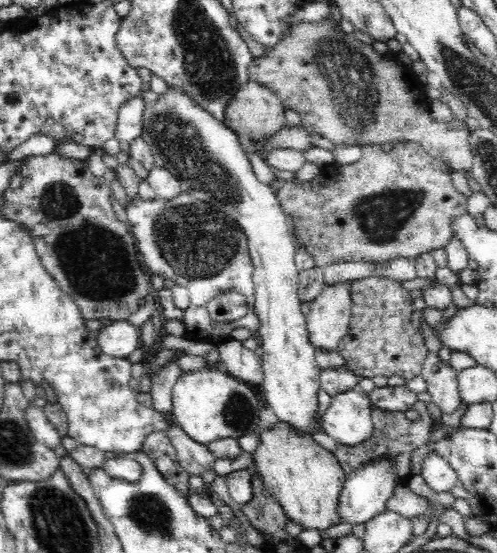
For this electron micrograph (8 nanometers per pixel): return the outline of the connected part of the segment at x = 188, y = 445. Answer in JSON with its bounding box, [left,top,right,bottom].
[165,420,217,476]

